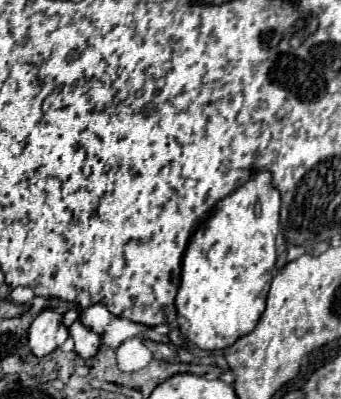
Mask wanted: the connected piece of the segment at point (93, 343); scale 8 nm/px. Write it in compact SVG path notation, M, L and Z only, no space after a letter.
M80 321L70 327L70 335L72 335L74 343L76 343L74 351L76 351L80 357L84 357L84 359L94 357L94 355L98 353L100 345L102 345L102 335L96 333L96 331L92 331L90 327L86 327L86 325L80 323Z

